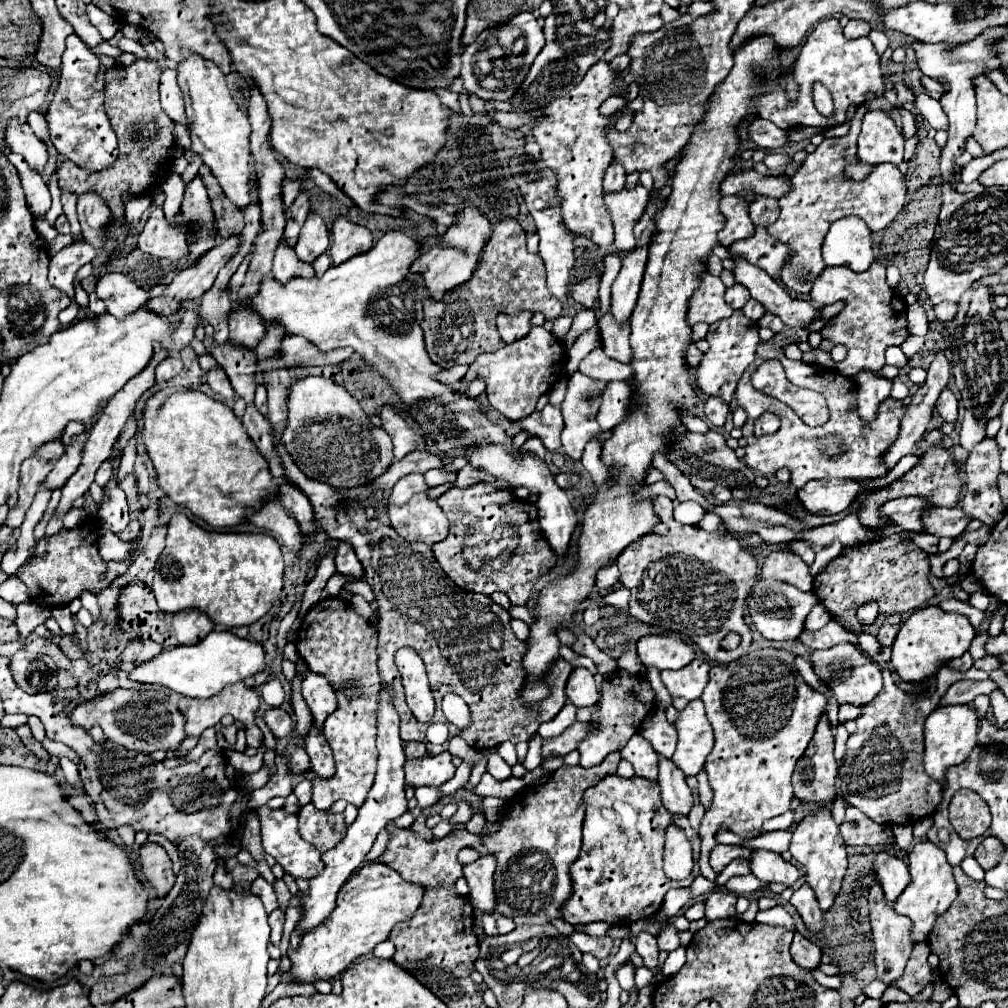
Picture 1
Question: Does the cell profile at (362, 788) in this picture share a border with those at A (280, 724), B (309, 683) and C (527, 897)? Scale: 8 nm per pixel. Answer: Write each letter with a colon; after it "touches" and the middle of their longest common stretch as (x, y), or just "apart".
A: apart
B: touches (333, 690)
C: apart

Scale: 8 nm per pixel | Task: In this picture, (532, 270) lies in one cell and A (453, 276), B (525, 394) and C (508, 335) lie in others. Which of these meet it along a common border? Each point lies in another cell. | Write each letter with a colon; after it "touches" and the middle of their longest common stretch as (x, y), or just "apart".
A: touches (451, 289)
B: touches (486, 352)
C: touches (508, 315)

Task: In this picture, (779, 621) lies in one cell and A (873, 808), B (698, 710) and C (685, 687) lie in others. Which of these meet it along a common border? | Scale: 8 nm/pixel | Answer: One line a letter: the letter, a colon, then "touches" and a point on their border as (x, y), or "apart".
A: apart
B: apart
C: apart

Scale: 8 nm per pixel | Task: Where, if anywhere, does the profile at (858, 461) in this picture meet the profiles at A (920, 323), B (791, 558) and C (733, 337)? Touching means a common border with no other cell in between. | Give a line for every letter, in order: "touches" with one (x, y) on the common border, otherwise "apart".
A: apart
B: apart
C: touches (740, 378)

